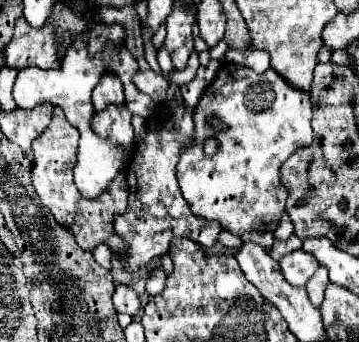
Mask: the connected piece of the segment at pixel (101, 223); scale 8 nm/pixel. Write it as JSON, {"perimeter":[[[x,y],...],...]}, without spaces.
{"perimeter":[[[55,106],[51,124],[45,128],[45,132],[41,132],[41,136],[37,136],[33,140],[32,185],[40,198],[41,204],[45,204],[47,208],[53,206],[55,220],[75,236],[77,244],[83,250],[91,252],[99,242],[105,242],[111,250],[119,252],[125,244],[113,232],[111,222],[113,222],[115,214],[121,214],[121,212],[127,210],[129,186],[127,186],[125,174],[121,170],[117,174],[117,180],[113,180],[113,184],[109,184],[109,188],[101,196],[97,196],[97,200],[85,200],[77,192],[77,186],[73,184],[73,164],[77,162],[77,142],[79,142],[77,128],[73,128],[65,120],[65,114],[61,112],[61,108]]]}

